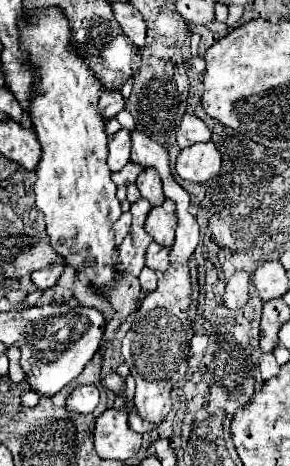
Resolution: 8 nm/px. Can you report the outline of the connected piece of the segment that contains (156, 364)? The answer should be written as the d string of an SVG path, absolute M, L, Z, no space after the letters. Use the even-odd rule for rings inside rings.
M131 132L133 150L131 162L141 164L143 168L155 168L163 182L163 194L167 200L173 200L177 206L177 236L169 254L169 268L165 274L159 274L159 286L155 292L147 294L137 310L137 318L131 322L131 330L123 338L121 354L129 364L131 376L135 378L135 408L139 410L143 420L153 424L163 422L167 412L171 410L171 388L185 376L187 358L189 358L189 342L193 338L193 328L187 318L187 306L191 300L191 280L189 280L189 258L199 244L199 226L195 216L189 212L189 194L175 182L167 150L147 138L141 132Z

